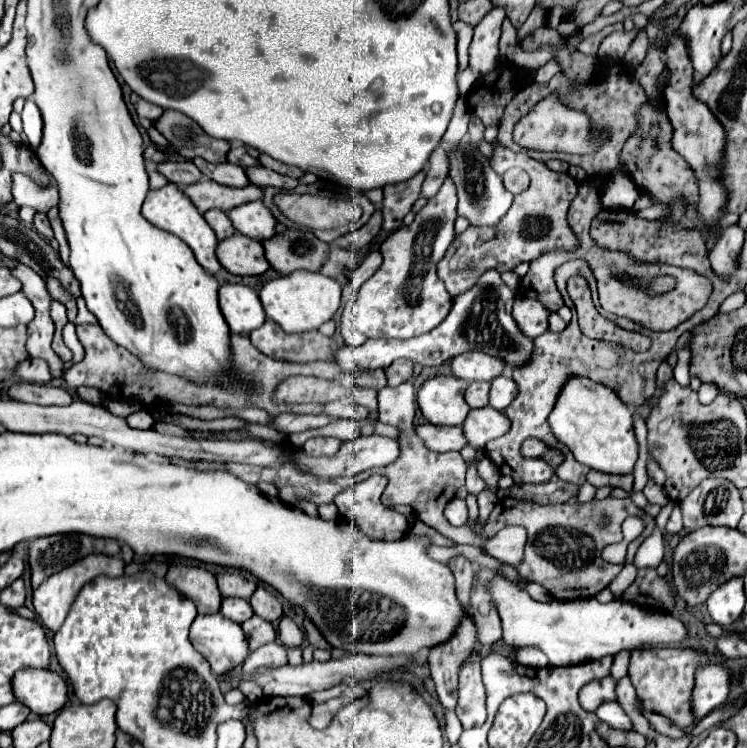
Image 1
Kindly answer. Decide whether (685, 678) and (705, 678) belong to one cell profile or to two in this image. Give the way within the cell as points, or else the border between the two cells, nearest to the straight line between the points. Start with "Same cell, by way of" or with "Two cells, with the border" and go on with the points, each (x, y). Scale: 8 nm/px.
Two cells, with the border (697, 721), (694, 719), (690, 703), (695, 685), (695, 674), (698, 667), (709, 663)

